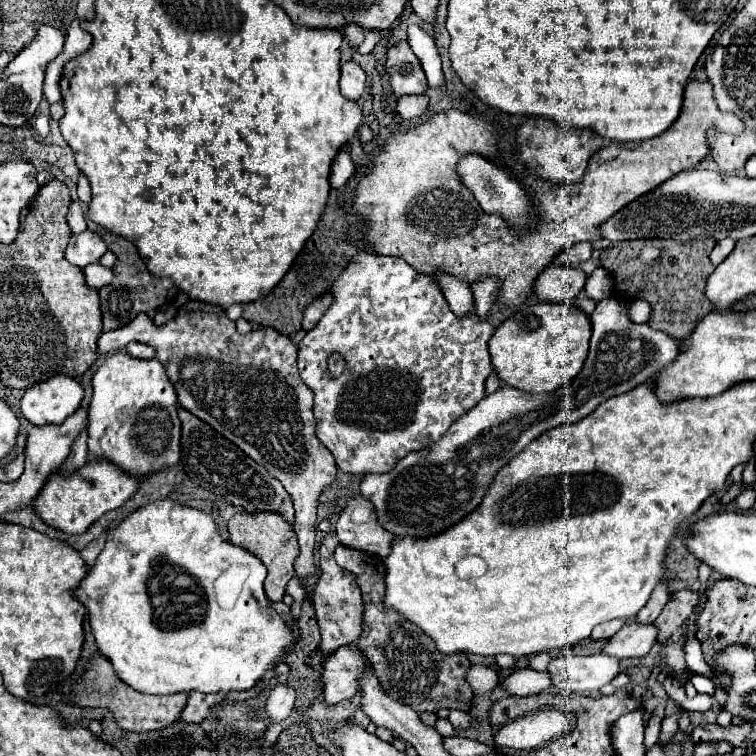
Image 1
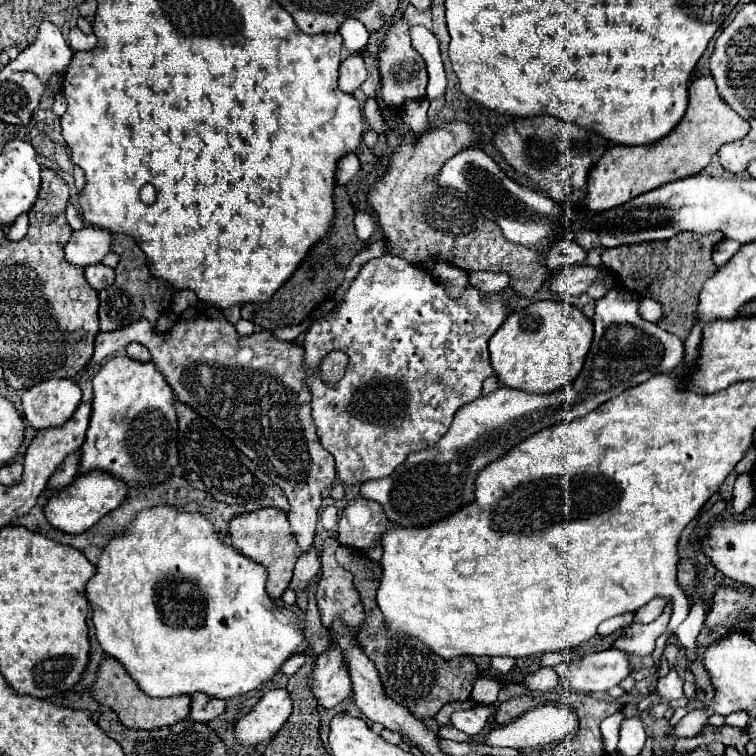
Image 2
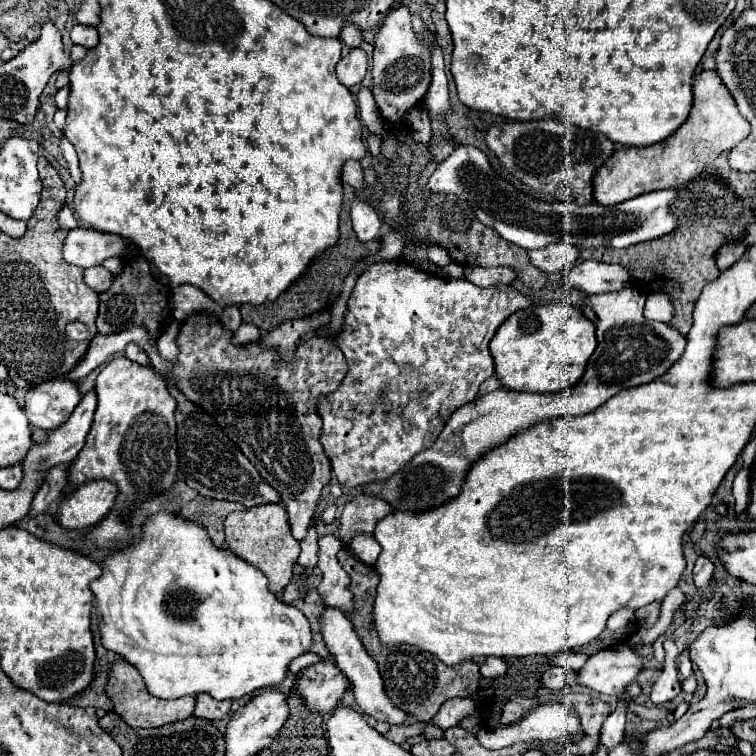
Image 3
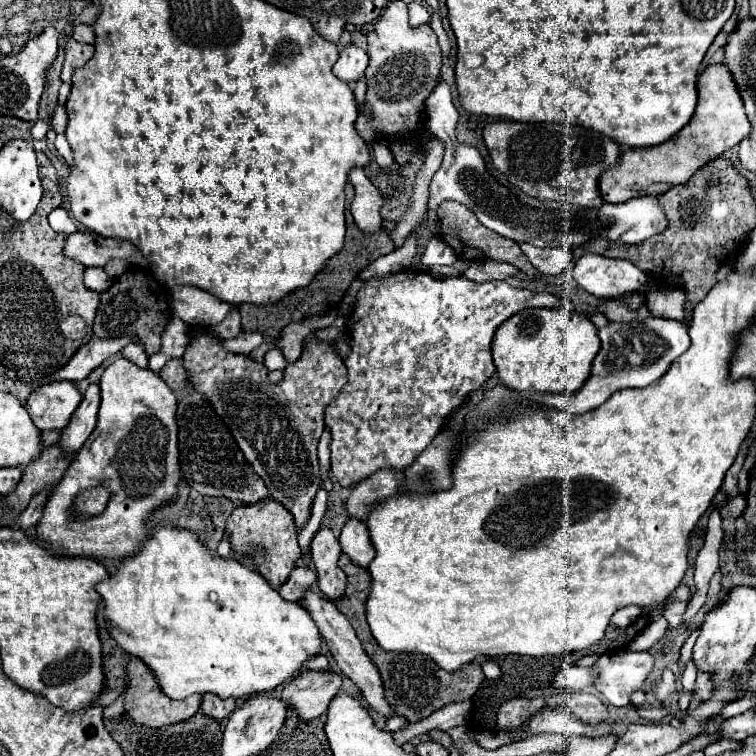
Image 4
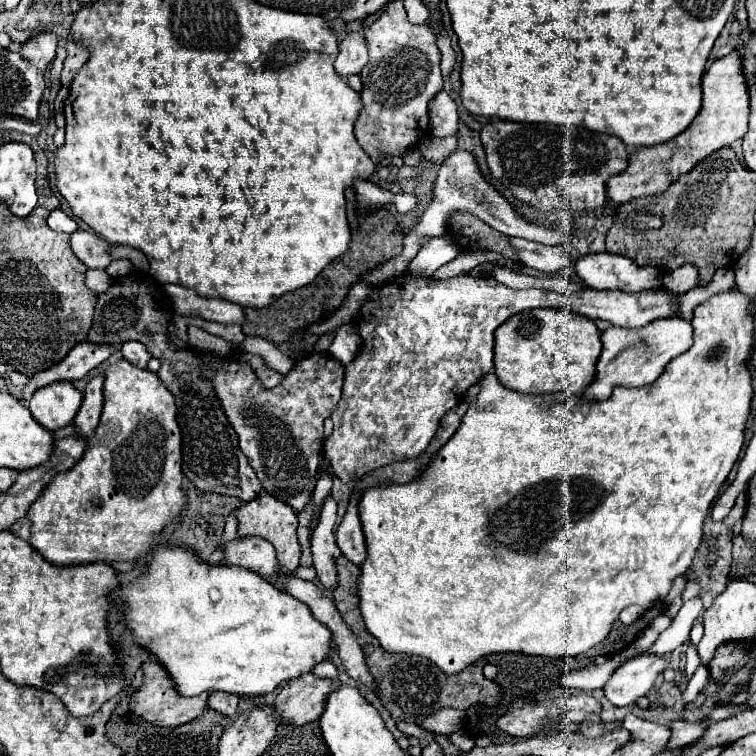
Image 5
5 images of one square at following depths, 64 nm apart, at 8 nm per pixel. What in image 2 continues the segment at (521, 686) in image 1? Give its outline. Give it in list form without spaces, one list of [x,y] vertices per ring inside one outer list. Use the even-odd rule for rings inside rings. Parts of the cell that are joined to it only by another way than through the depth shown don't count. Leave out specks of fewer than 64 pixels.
[[[540,668],[534,674],[528,674],[522,678],[522,686],[532,692],[548,692],[560,684],[560,678],[556,676],[554,668]]]

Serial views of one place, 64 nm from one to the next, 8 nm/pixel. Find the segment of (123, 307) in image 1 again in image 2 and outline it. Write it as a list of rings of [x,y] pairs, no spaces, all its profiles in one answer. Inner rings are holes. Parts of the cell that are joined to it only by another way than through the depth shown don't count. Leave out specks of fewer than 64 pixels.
[[[112,234],[112,242],[112,250],[120,256],[120,264],[116,268],[116,282],[100,290],[100,330],[112,332],[136,322],[138,318],[148,318],[150,322],[156,322],[158,316],[164,312],[162,300],[172,300],[176,290],[168,282],[158,280],[150,274],[146,266],[146,256],[132,238],[124,234]]]

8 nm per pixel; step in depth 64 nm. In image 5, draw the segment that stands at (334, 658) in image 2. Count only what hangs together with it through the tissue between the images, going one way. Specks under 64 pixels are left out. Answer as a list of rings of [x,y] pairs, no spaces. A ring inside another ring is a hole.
[[[312,672],[298,676],[284,684],[280,694],[276,696],[274,706],[282,714],[282,722],[290,724],[306,724],[314,722],[322,716],[324,704],[336,684],[328,678],[318,678]]]

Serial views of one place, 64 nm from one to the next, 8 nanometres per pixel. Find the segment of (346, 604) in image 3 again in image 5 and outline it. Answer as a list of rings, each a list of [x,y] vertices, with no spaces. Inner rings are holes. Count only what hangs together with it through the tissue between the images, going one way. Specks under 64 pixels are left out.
[[[328,498],[320,512],[320,522],[312,532],[312,556],[314,556],[314,568],[318,572],[318,580],[324,588],[334,590],[338,584],[338,572],[336,572],[336,558],[342,554],[336,546],[334,536],[334,522],[336,522],[336,502]]]

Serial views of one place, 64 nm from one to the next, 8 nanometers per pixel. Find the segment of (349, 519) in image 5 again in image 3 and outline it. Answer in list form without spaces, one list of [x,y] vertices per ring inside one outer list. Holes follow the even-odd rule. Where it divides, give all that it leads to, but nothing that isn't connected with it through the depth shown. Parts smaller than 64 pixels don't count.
[[[358,534],[352,538],[352,542],[348,544],[350,552],[358,558],[358,560],[364,560],[364,564],[374,564],[382,552],[380,544],[368,536],[368,534]]]

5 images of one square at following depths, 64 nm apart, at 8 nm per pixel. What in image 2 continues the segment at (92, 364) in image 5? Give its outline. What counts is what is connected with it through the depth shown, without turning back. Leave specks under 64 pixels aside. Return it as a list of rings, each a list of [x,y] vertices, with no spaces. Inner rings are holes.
[[[196,302],[164,334],[158,334],[144,318],[114,332],[100,332],[94,342],[90,366],[122,352],[130,342],[140,342],[150,350],[152,362],[164,374],[180,402],[210,420],[284,490],[292,506],[288,514],[290,526],[300,550],[308,552],[314,542],[322,492],[332,486],[336,470],[332,454],[322,448],[316,436],[310,414],[312,392],[304,382],[302,346],[278,340],[272,330],[240,336],[220,308]],[[330,352],[322,364],[320,364],[320,376],[326,384],[336,384],[344,372],[346,372],[346,364],[348,364],[348,356],[344,356],[344,352]]]

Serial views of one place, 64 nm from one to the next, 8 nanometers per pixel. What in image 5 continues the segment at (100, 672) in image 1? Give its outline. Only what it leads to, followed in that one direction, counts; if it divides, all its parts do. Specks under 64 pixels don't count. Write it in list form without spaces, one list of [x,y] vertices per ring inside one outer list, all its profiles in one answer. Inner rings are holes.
[[[144,660],[142,670],[144,670],[144,682],[130,698],[130,712],[140,716],[142,720],[146,720],[154,726],[180,726],[180,724],[186,724],[188,720],[194,720],[196,716],[200,716],[200,712],[204,712],[208,708],[206,706],[208,694],[200,694],[194,698],[176,696],[176,688],[172,688],[172,680],[168,680],[164,668],[160,668],[160,664],[156,664],[156,660]]]

